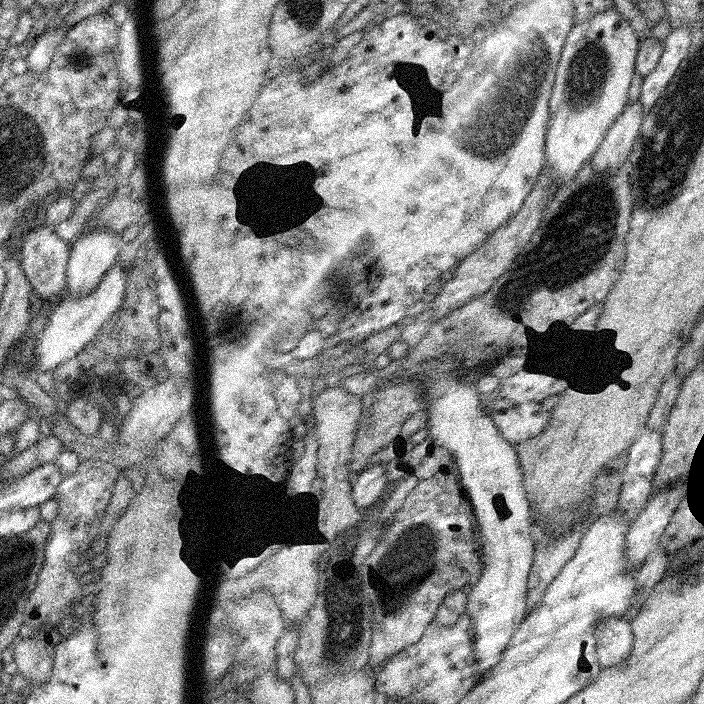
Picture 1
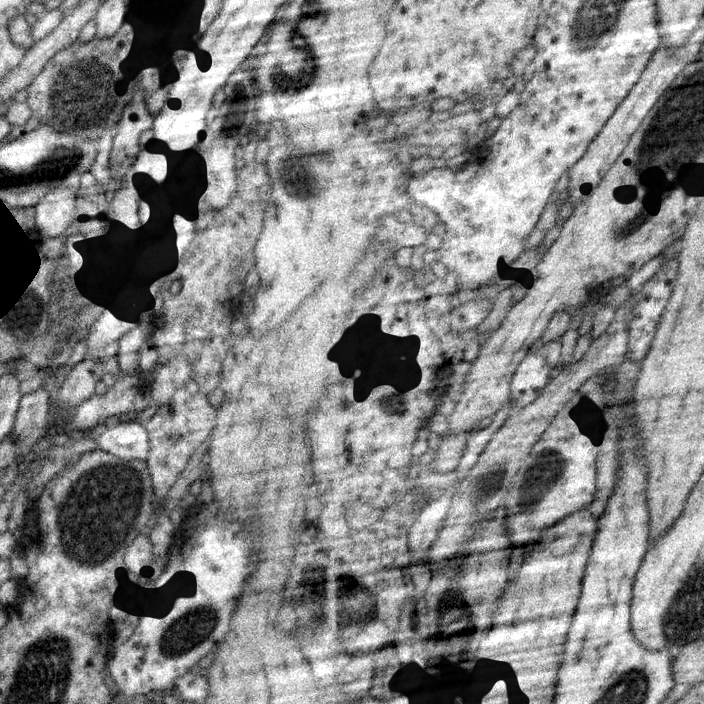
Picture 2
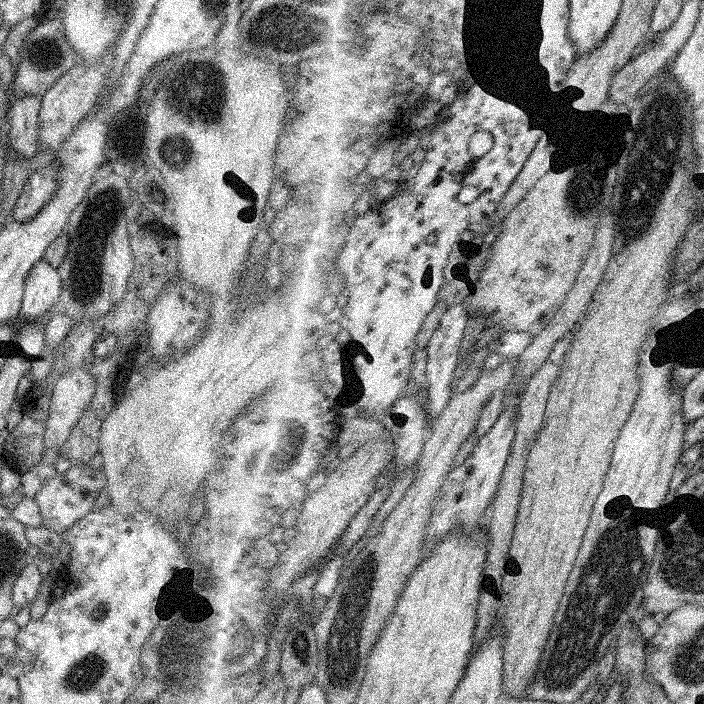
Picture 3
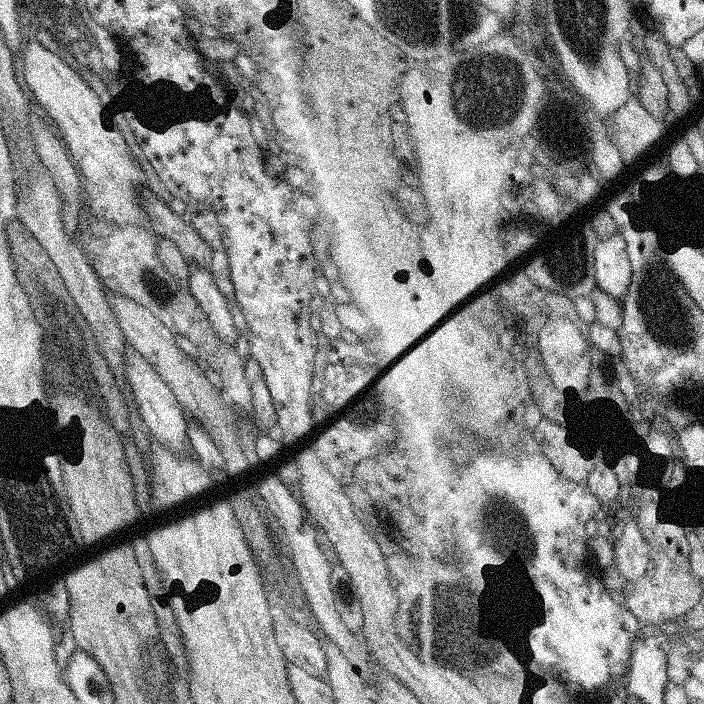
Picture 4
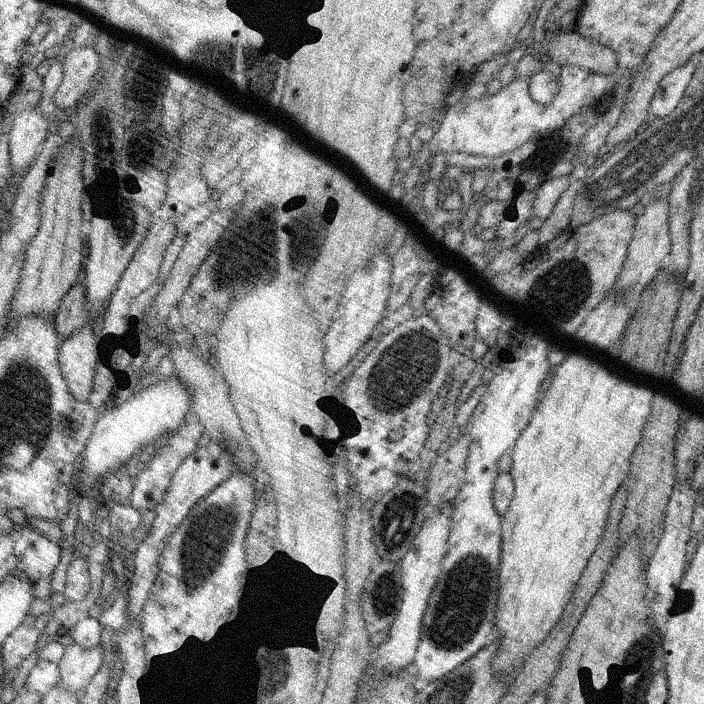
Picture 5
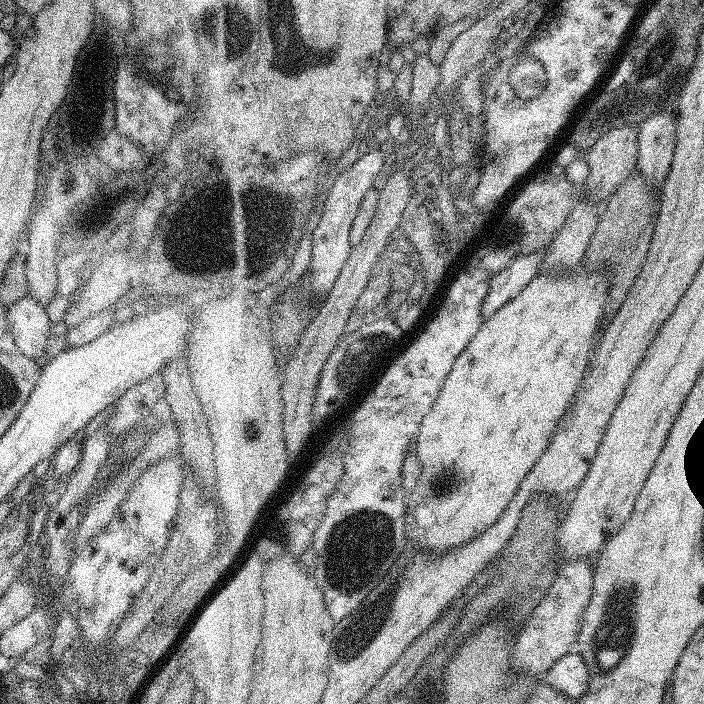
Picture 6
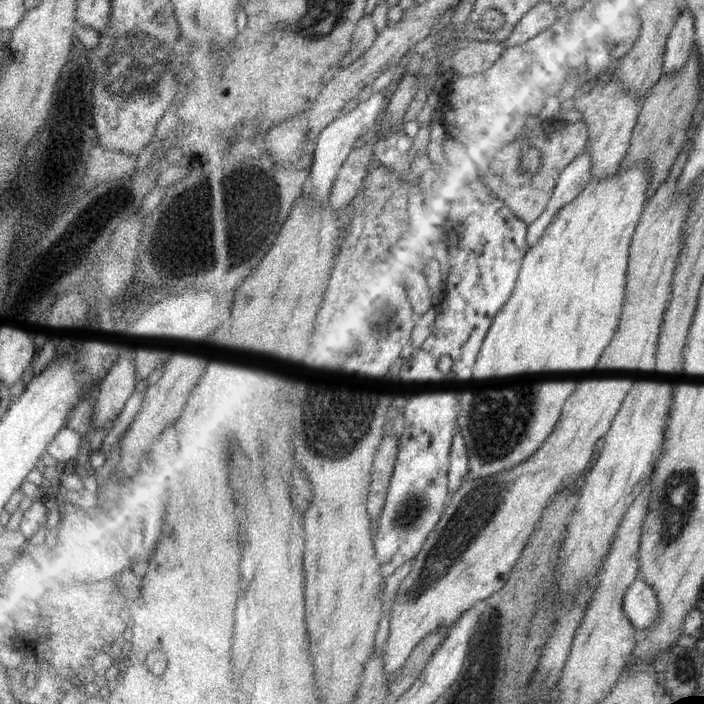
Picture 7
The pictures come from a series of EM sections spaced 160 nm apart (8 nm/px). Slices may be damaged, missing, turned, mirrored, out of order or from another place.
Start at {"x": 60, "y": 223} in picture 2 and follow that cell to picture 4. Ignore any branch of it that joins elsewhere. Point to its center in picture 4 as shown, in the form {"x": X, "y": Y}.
{"x": 684, "y": 164}

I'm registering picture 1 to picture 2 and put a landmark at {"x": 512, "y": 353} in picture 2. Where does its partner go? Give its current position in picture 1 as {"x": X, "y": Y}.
{"x": 370, "y": 433}

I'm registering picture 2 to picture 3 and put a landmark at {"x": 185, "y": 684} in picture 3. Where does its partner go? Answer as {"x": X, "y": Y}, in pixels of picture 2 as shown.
{"x": 296, "y": 632}

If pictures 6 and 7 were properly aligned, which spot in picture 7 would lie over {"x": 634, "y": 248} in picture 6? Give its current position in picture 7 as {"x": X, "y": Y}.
{"x": 645, "y": 201}

